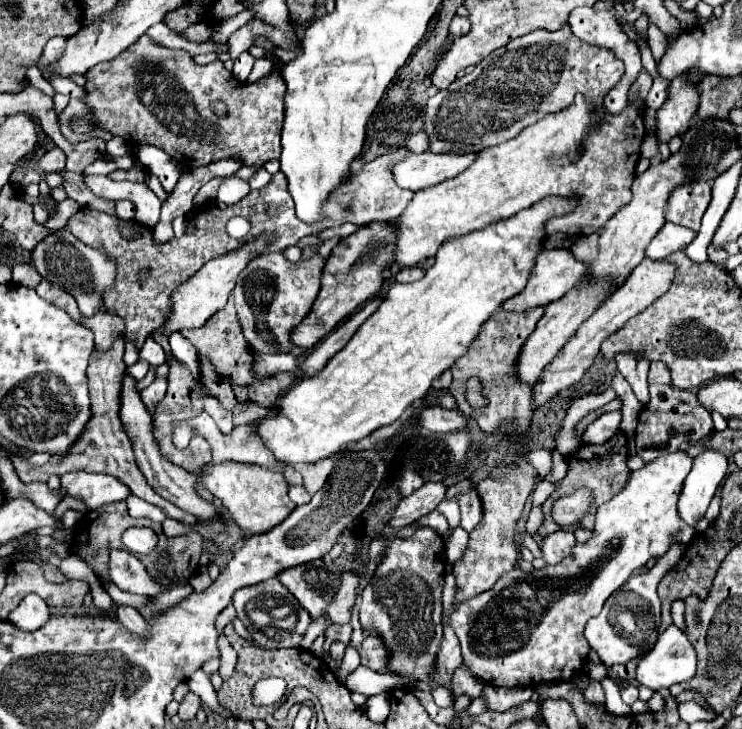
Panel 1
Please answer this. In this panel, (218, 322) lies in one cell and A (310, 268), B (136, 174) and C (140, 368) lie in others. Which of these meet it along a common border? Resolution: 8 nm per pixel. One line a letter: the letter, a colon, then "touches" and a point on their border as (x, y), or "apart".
A: touches (240, 324)
B: apart
C: apart

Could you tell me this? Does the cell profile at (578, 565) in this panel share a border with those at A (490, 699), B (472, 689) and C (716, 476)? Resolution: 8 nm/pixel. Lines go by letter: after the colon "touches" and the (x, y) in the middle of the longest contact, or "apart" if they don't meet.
A: touches (508, 686)
B: touches (472, 674)
C: touches (678, 498)

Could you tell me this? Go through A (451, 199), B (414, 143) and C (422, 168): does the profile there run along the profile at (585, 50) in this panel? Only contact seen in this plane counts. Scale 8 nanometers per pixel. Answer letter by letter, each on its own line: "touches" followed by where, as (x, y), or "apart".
A: touches (550, 114)
B: touches (426, 137)
C: touches (451, 153)

